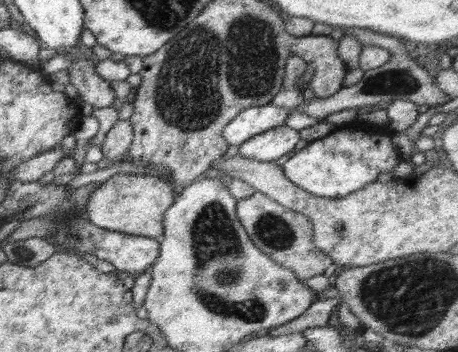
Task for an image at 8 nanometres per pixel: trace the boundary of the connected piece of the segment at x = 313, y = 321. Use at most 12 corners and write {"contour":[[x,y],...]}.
{"contour":[[318,297],[299,317],[267,336],[327,325],[341,297]]}

